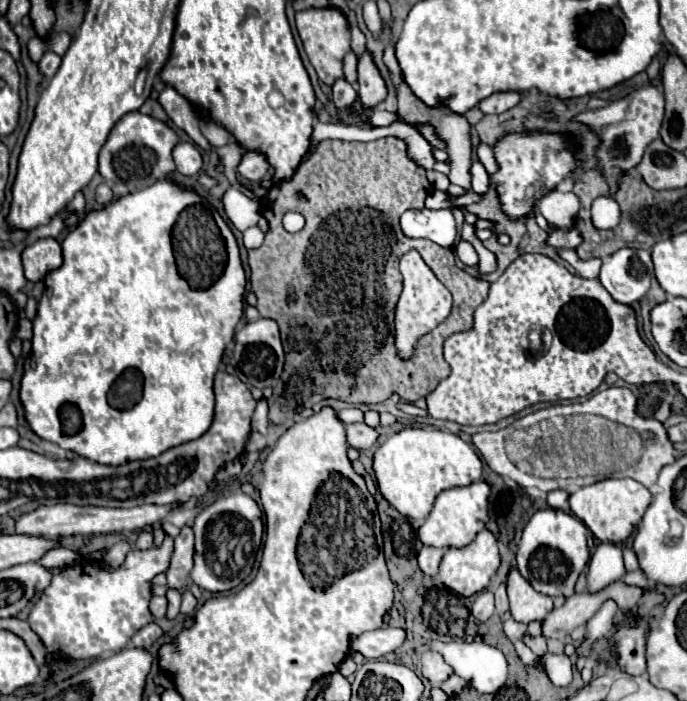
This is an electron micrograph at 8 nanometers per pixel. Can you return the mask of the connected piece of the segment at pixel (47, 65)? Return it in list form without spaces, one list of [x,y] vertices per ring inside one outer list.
[[[53,51],[44,53],[43,57],[38,63],[40,73],[46,78],[52,78],[57,72],[61,62],[62,57]]]

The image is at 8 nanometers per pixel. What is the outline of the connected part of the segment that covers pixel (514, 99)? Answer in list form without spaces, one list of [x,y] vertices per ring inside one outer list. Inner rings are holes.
[[[498,92],[498,94],[492,94],[488,98],[484,98],[478,108],[484,112],[484,114],[500,114],[500,112],[506,112],[510,110],[512,106],[516,106],[520,102],[520,94],[518,92]]]

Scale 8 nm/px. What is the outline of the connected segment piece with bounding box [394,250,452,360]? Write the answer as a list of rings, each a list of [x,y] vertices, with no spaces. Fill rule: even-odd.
[[[410,250],[400,260],[400,272],[404,276],[402,294],[396,302],[396,316],[394,316],[394,328],[396,328],[396,352],[400,360],[408,360],[414,354],[416,342],[432,332],[440,322],[444,322],[452,310],[452,296],[444,288],[444,284],[434,276],[434,272],[428,268],[428,264],[422,260],[422,256],[416,250]]]

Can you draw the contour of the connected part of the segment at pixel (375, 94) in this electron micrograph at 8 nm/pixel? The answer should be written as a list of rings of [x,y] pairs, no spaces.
[[[368,50],[358,56],[358,96],[364,108],[374,108],[386,98],[386,82]]]

